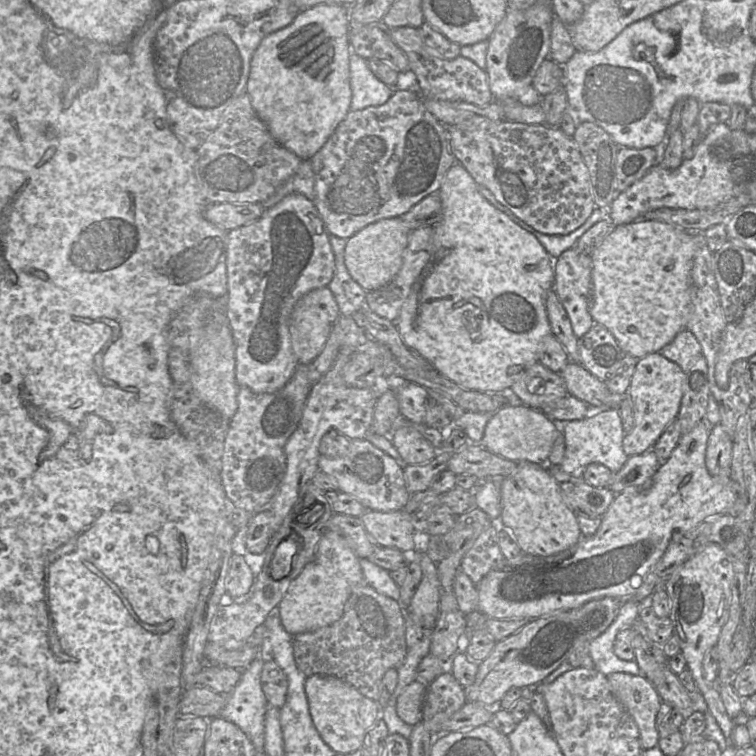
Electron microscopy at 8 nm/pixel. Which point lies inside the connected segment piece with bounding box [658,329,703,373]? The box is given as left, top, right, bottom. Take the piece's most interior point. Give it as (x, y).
(684, 350)

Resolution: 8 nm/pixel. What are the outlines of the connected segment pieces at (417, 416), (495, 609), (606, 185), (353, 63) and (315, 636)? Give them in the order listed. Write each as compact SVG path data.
M406 381L395 389L400 414L415 423L423 424L426 415L426 388Z
M699 422L689 433L682 434L669 459L642 486L631 486L615 495L613 502L601 517L601 523L592 536L582 536L573 547L551 556L522 553L513 559L504 558L476 584L478 611L489 618L537 619L558 612L580 608L587 602L604 597L629 598L642 578L661 559L674 532L687 532L715 515L727 514L738 499L737 486L729 476L713 476L706 463L706 449L710 431Z
M583 122L573 135L590 176L596 207L612 203L616 190L616 160L619 146L601 127Z
M353 52L350 56L350 87L351 111L383 105L395 91L373 74L365 58Z
M368 584L353 589L342 617L321 629L293 636L297 666L309 677L331 675L354 686L364 696L378 701L382 678L390 668L397 669L407 654L405 615L401 604L378 593Z

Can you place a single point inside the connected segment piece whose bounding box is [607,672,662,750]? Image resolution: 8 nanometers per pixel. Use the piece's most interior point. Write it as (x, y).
(638, 696)

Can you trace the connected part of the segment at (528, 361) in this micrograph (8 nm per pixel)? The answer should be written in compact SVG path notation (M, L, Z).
M455 162L446 172L438 194L442 203L441 219L434 227L430 243L430 259L412 285L408 297L405 299L400 314L394 322L404 343L413 351L426 359L442 376L450 379L457 385L478 392L506 393L513 383L531 365L539 362L543 353L544 338L552 334L546 311L546 297L554 285L554 271L551 257L538 239L516 224L503 212L489 203L481 194L478 185L459 163Z

